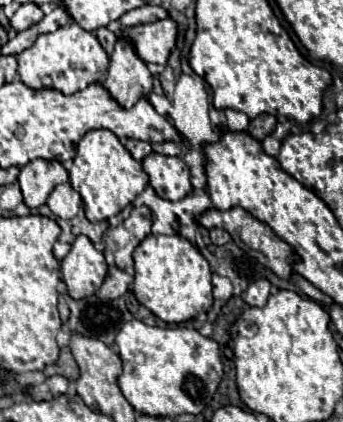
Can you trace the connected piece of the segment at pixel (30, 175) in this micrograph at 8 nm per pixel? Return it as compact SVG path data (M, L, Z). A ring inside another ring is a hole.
M33 159L21 167L19 185L23 191L23 201L27 207L37 209L49 197L49 193L69 179L67 169L57 159Z

